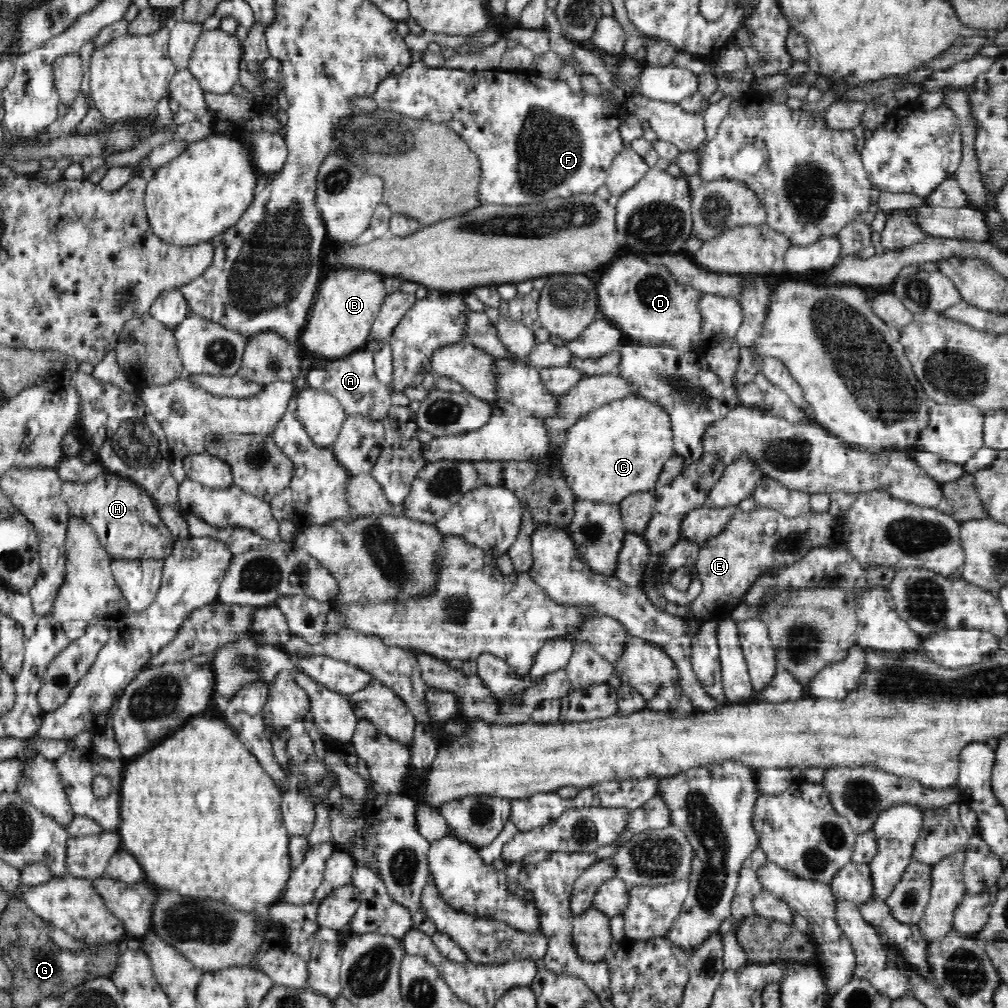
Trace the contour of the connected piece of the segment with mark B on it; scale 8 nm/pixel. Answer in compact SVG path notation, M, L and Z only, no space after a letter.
M344 265L325 272L298 345L307 353L312 352L312 356L326 360L338 360L365 348L372 323L390 291L385 280L382 273L372 269L344 268Z

